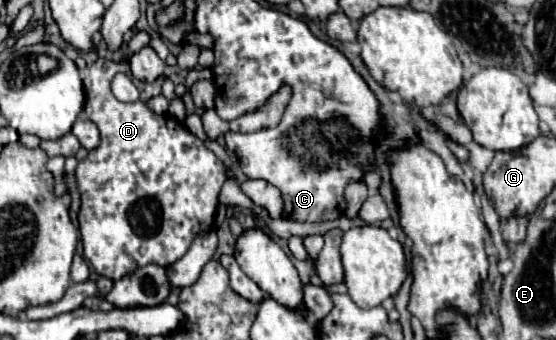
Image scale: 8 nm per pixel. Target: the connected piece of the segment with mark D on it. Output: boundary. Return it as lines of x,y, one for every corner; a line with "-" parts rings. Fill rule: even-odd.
98,58
84,76
84,114
90,122
98,126
102,142
86,156
86,160
78,162
76,168
76,178
82,194
78,222
84,244
84,256
100,276
112,280
122,278
124,274
130,274
140,266
148,266
148,262
170,266
172,262
180,260
188,252
192,240
212,228
218,208
218,194
226,180
224,164
216,158
216,154
208,150
198,136
188,132
176,120
152,112
146,106
148,98
142,96
138,102
132,104
116,100
110,90
110,82
118,72
130,76
130,66

